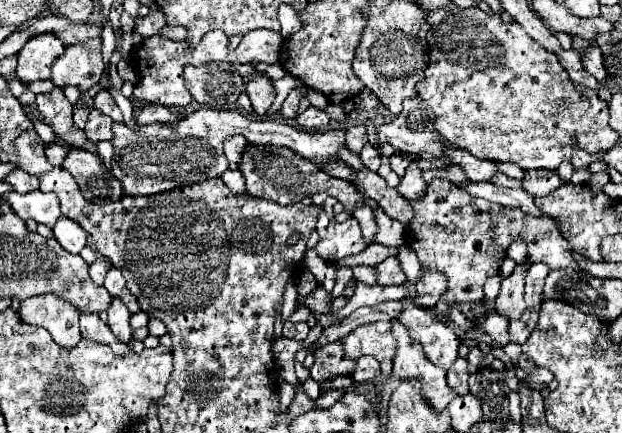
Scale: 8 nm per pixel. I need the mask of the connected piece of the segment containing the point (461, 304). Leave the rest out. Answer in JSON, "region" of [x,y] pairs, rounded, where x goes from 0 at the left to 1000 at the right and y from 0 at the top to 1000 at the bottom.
{"region":[[[698,413],[688,427],[685,450],[659,464],[659,473],[666,483],[666,506],[653,529],[656,570],[669,580],[682,617],[711,626],[720,640],[720,677],[701,704],[711,727],[730,709],[746,723],[756,751],[765,751],[768,732],[762,727],[759,704],[778,691],[781,644],[801,635],[804,612],[814,598],[814,580],[826,557],[842,557],[849,566],[852,607],[878,607],[887,626],[920,617],[923,626],[942,630],[920,594],[913,552],[900,543],[891,506],[881,497],[859,501],[839,492],[836,483],[807,478],[801,469],[759,455],[720,413]]]}

